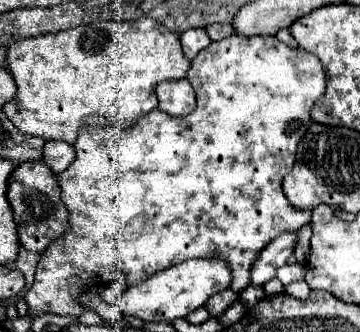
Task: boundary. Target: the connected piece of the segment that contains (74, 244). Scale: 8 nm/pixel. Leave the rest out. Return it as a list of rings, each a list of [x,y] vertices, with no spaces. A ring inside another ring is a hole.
[[[234,34],[228,38],[222,38],[218,42],[212,42],[208,48],[204,48],[202,52],[198,52],[198,56],[192,60],[192,68],[188,72],[188,82],[192,84],[194,92],[196,92],[196,110],[188,116],[182,118],[174,118],[168,114],[162,114],[158,108],[154,108],[150,114],[142,116],[136,124],[128,126],[128,128],[118,128],[118,126],[106,126],[106,128],[98,128],[94,124],[88,124],[86,128],[80,128],[78,140],[74,144],[76,150],[76,158],[74,162],[60,172],[58,184],[60,184],[60,196],[62,202],[68,208],[68,230],[56,238],[42,254],[38,260],[38,268],[36,268],[36,280],[30,288],[30,292],[24,294],[26,306],[28,306],[28,316],[38,316],[38,314],[74,314],[80,316],[82,314],[82,306],[78,304],[78,294],[86,287],[98,286],[102,287],[111,281],[119,280],[119,274],[124,278],[124,282],[128,286],[140,284],[142,280],[150,278],[152,274],[156,274],[158,270],[176,266],[188,258],[220,258],[228,264],[228,268],[232,270],[232,284],[230,288],[234,292],[242,292],[250,286],[250,268],[254,264],[254,260],[258,258],[258,254],[262,252],[262,248],[274,240],[274,236],[288,232],[288,230],[298,230],[304,224],[310,222],[312,212],[298,212],[296,208],[290,208],[284,192],[282,192],[282,178],[290,172],[290,168],[294,166],[296,160],[296,146],[300,142],[300,138],[304,136],[306,128],[312,124],[310,120],[310,110],[314,106],[314,102],[324,94],[326,88],[326,74],[324,68],[318,60],[318,56],[300,50],[300,48],[290,48],[286,44],[282,44],[276,36],[242,36],[242,34]]]

